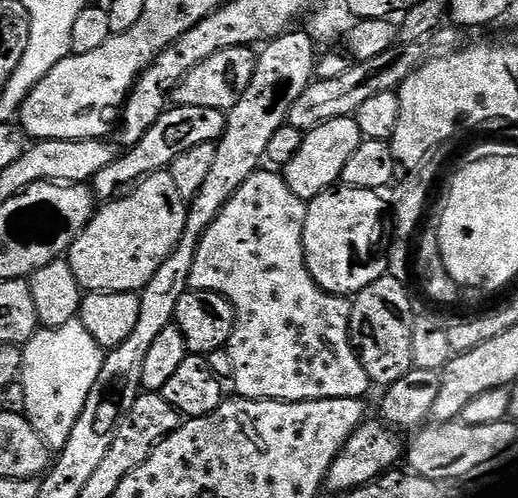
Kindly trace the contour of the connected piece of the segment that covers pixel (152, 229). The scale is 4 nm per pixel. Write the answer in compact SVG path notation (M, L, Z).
M167 170L141 179L128 194L105 202L68 250L70 269L74 269L74 277L78 277L78 285L85 292L139 293L158 273L158 265L170 257L186 229L188 203Z

